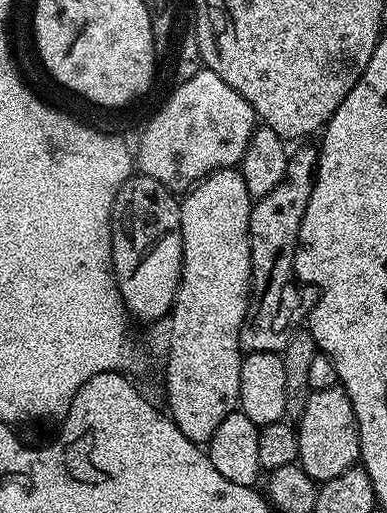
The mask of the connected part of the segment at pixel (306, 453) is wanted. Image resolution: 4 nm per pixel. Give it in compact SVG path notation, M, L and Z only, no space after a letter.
M338 386L310 391L307 406L296 421L299 450L297 458L299 467L315 481L324 482L331 478L339 478L343 470L354 467L361 459L361 443L355 410L351 406L351 398L345 389Z

